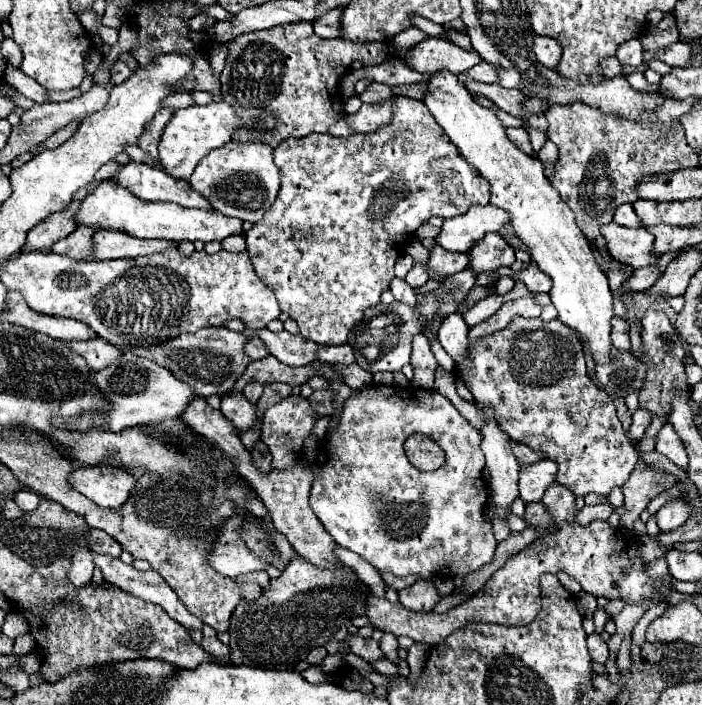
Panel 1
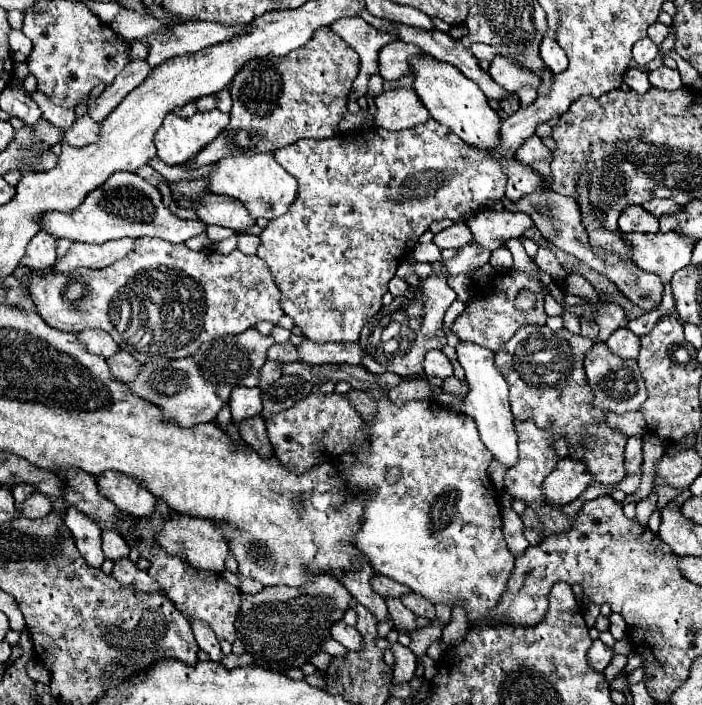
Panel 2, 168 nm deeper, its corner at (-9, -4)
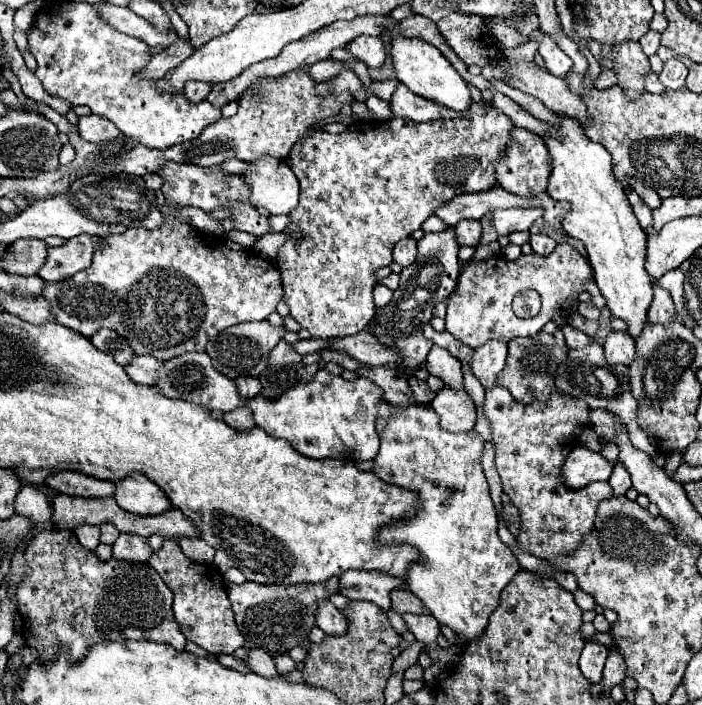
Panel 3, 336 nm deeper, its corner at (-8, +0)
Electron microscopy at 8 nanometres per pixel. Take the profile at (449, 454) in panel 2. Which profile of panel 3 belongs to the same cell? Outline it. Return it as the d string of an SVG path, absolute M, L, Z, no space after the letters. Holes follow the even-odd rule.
M411 404L399 408L387 420L387 426L379 432L381 448L375 456L373 474L383 482L407 488L419 496L419 508L415 516L391 522L383 526L377 534L379 546L413 546L419 554L415 562L407 568L407 586L411 592L431 610L431 614L445 626L449 626L461 638L475 640L483 634L487 618L499 604L499 594L511 582L511 578L521 570L511 548L497 536L497 512L489 496L489 484L481 468L481 456L485 450L485 440L475 432L447 432L439 426L439 416L429 406Z

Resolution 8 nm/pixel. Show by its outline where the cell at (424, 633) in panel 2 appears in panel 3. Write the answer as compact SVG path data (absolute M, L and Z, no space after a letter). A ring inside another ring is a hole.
M411 642L409 644L409 648L405 648L397 658L395 658L395 662L393 662L393 672L403 672L403 670L407 670L409 666L413 666L413 664L417 664L417 658L419 658L419 652L425 648L425 644L423 642Z

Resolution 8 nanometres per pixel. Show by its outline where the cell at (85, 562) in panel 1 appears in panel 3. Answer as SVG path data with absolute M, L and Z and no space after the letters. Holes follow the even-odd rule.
M81 524L75 530L77 540L81 542L81 546L85 546L87 550L93 550L99 546L99 526L91 526L91 524Z

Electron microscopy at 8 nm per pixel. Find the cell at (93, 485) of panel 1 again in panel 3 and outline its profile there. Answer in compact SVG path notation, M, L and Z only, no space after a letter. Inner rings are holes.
M131 474L115 482L115 500L123 510L139 516L155 516L171 506L163 490L159 490L145 474Z

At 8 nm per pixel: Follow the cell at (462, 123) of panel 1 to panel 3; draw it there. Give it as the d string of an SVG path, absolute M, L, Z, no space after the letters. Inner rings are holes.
M399 38L391 42L391 58L393 58L393 66L399 82L403 82L411 92L431 102L437 102L449 110L455 110L459 114L469 110L469 106L473 104L467 82L455 72L451 62L433 44L421 38Z

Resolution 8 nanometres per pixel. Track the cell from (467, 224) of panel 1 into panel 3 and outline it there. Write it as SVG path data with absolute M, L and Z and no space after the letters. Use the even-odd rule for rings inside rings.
M507 208L495 210L491 224L497 234L511 234L519 230L529 230L531 224L541 216L541 208Z

